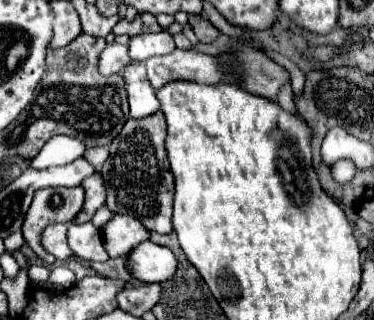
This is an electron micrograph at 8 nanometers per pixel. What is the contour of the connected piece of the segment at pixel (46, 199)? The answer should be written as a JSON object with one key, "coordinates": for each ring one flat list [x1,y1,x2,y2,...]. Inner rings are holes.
{"coordinates":[[48,187,38,189,34,201,26,213,22,233,26,243,40,255,40,259,52,265,56,259,54,255,46,253,40,247,40,231,52,223,68,223,72,221,84,203,84,189,82,187]]}

